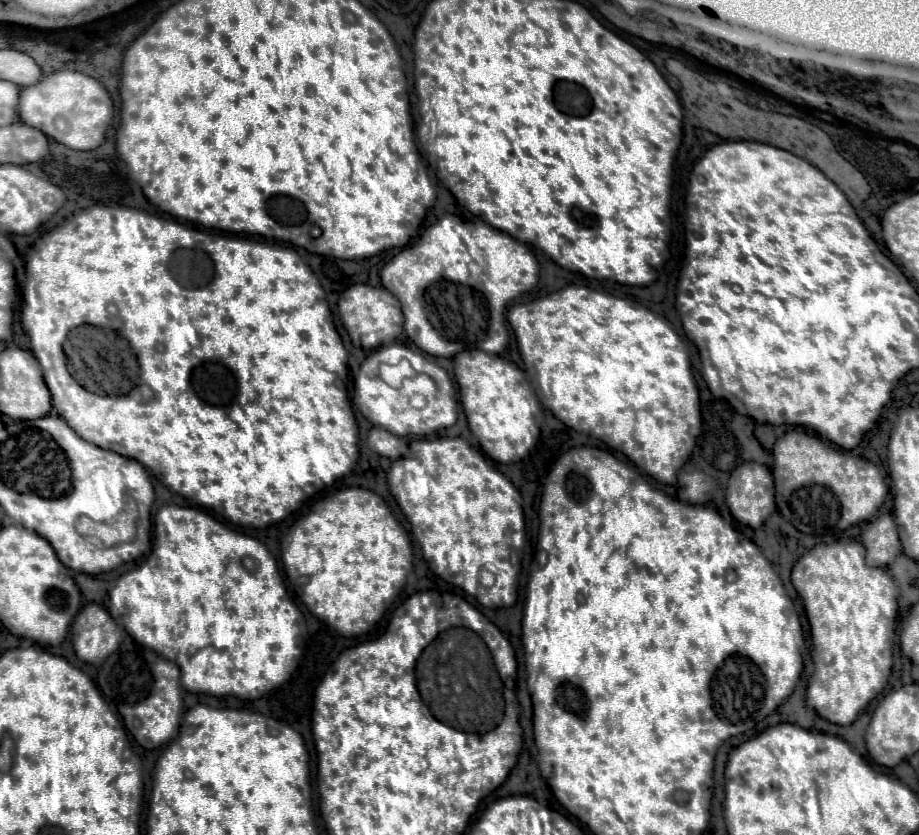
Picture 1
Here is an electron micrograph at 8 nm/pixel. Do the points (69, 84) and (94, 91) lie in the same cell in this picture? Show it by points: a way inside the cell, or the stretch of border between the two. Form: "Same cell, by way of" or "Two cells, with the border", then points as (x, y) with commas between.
Same cell, by way of (82, 82)

